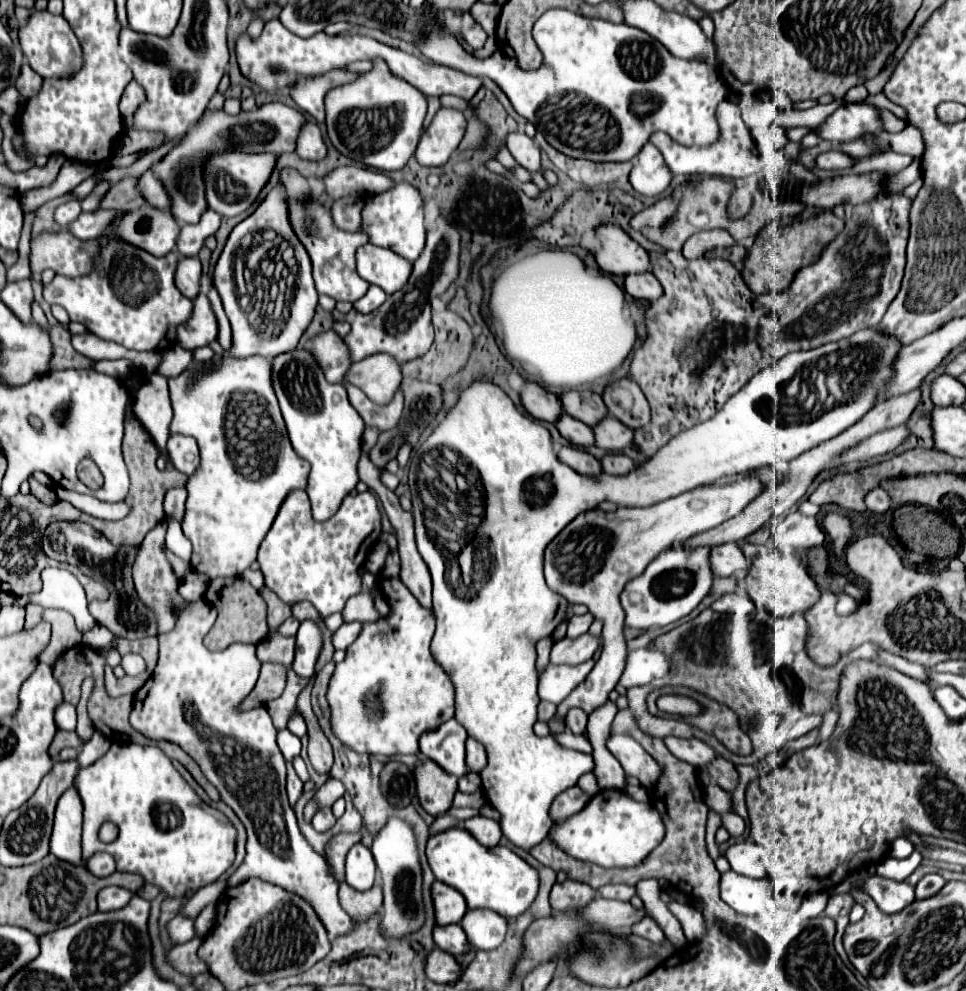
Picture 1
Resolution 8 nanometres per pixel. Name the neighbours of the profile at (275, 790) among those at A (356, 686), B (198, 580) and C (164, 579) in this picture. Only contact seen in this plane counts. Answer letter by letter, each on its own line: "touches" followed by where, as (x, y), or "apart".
A: apart
B: touches (194, 600)
C: touches (175, 619)

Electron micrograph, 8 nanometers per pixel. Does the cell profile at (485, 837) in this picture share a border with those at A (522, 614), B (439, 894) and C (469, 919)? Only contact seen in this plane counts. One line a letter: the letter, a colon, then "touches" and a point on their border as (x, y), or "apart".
A: touches (500, 828)
B: apart
C: apart

